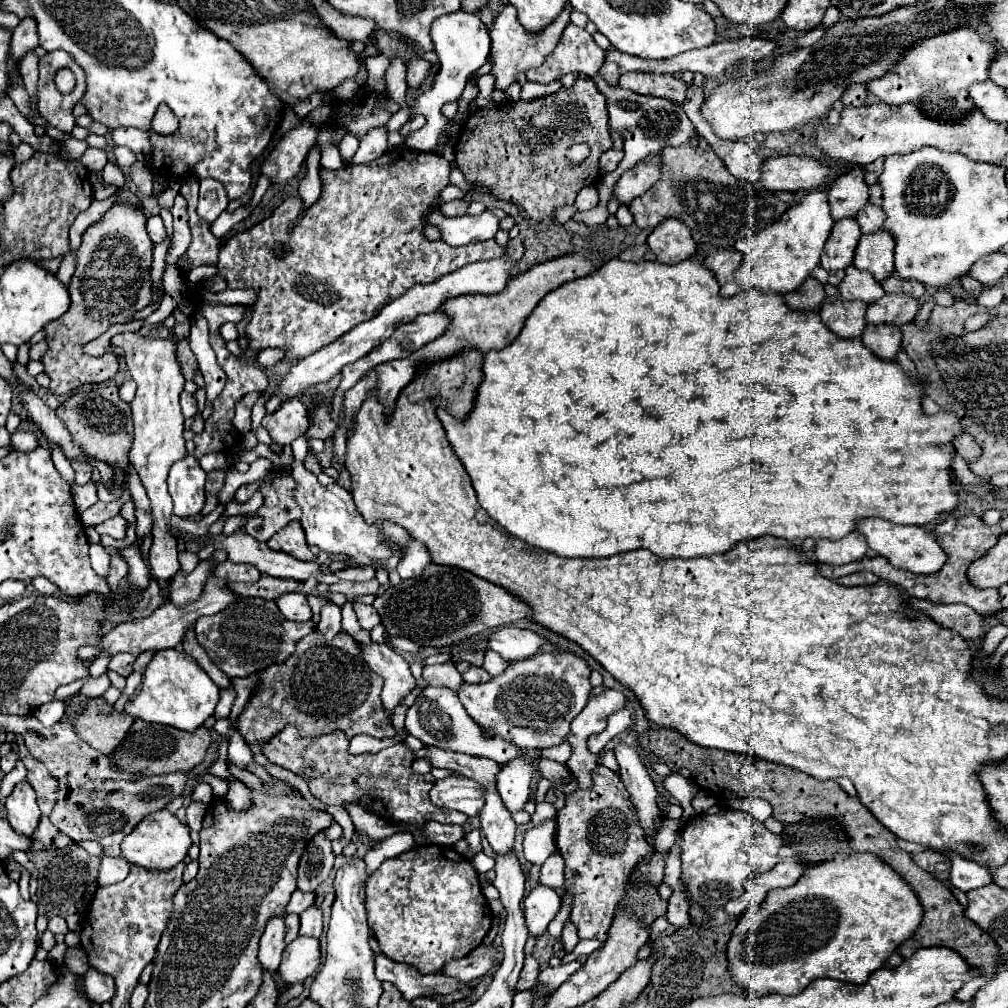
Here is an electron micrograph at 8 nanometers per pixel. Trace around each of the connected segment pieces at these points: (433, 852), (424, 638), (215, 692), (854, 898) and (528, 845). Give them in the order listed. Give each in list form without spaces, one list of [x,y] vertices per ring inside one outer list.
[[[420,844],[408,852],[382,862],[366,882],[366,910],[368,924],[378,940],[380,950],[396,960],[414,966],[420,974],[442,974],[442,968],[450,960],[468,956],[478,948],[492,928],[492,910],[482,894],[478,872],[472,862],[456,852],[452,846]]]
[[[430,564],[430,568],[426,568],[426,572],[418,578],[410,578],[410,580],[402,580],[402,584],[396,586],[388,586],[386,590],[382,590],[374,604],[372,604],[380,618],[382,618],[382,626],[386,628],[386,632],[390,636],[402,636],[402,638],[410,638],[414,642],[420,642],[424,646],[434,646],[434,648],[442,648],[442,646],[450,646],[454,642],[472,638],[484,630],[492,630],[492,628],[500,628],[506,624],[512,624],[516,620],[522,618],[530,618],[532,616],[532,606],[526,604],[524,600],[520,600],[518,596],[514,596],[512,592],[508,592],[506,588],[498,586],[498,584],[490,584],[488,580],[462,570],[462,568],[454,568],[454,566],[440,566],[440,564]]]
[[[168,648],[158,650],[152,662],[146,666],[142,692],[134,698],[134,702],[126,704],[126,712],[146,722],[158,722],[186,732],[194,732],[204,724],[206,718],[214,714],[218,700],[220,700],[220,688],[198,666],[198,662],[182,650]]]
[[[856,852],[848,856],[836,856],[834,860],[810,866],[802,878],[790,888],[774,888],[768,892],[758,912],[742,914],[730,944],[730,972],[744,988],[756,996],[778,992],[798,994],[814,978],[834,978],[852,984],[866,984],[868,976],[882,968],[896,948],[914,936],[922,920],[922,904],[912,892],[910,884],[892,870],[884,860],[870,852]]]
[[[548,820],[546,824],[540,824],[526,832],[524,836],[524,856],[530,864],[542,866],[550,854],[556,852],[554,836],[556,836],[556,822]]]

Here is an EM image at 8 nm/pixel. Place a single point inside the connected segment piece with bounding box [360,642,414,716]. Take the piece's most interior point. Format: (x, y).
(398, 680)

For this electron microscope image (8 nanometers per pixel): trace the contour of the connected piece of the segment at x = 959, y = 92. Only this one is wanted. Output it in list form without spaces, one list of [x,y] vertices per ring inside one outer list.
[[[958,28],[948,36],[934,36],[906,52],[902,64],[896,64],[882,80],[868,84],[868,90],[888,106],[906,102],[918,102],[920,110],[938,122],[958,122],[974,110],[974,102],[968,94],[968,86],[988,80],[990,62],[998,56],[992,42],[982,40],[974,28]]]

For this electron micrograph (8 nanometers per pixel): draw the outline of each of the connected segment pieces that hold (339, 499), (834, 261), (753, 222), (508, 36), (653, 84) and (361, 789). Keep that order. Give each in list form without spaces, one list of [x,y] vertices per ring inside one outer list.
[[[304,436],[292,444],[294,450],[294,464],[292,464],[292,476],[298,480],[298,492],[296,500],[302,508],[300,524],[306,532],[306,540],[310,546],[318,546],[320,550],[328,552],[328,556],[344,556],[350,564],[368,564],[368,566],[382,566],[386,570],[396,570],[398,562],[404,556],[406,546],[410,544],[412,536],[408,530],[394,522],[374,522],[368,524],[362,514],[356,512],[352,494],[334,482],[332,486],[322,486],[314,474],[306,472],[304,468],[304,456],[308,454],[308,442]]]
[[[856,220],[836,222],[828,240],[826,240],[826,244],[824,244],[820,266],[826,272],[848,268],[852,264],[854,250],[856,250],[856,244],[858,244],[860,236],[862,234],[860,234],[860,228],[858,228]]]
[[[694,136],[690,144],[664,148],[660,154],[664,162],[662,178],[646,194],[628,204],[638,228],[656,228],[666,218],[676,218],[692,230],[696,242],[734,248],[738,240],[764,230],[790,208],[790,204],[780,202],[776,192],[734,178],[700,136]]]
[[[506,4],[504,10],[496,16],[490,38],[492,38],[492,52],[490,52],[490,60],[492,60],[492,70],[490,74],[496,78],[496,90],[506,90],[510,84],[516,82],[518,74],[524,74],[532,68],[538,68],[546,56],[554,50],[554,46],[558,44],[562,30],[568,26],[570,22],[570,4],[562,10],[562,16],[558,16],[558,20],[554,20],[554,24],[550,24],[550,28],[546,28],[546,32],[538,32],[536,36],[526,34],[526,30],[520,26],[518,18],[516,18],[516,8]]]
[[[628,72],[620,78],[618,86],[626,90],[634,90],[638,94],[660,96],[674,102],[684,102],[688,84],[672,74],[646,74],[646,72]]]
[[[284,728],[278,736],[274,736],[274,740],[268,740],[262,748],[266,758],[272,764],[292,770],[298,776],[304,776],[304,770],[308,768],[322,772],[324,776],[312,774],[312,778],[308,778],[306,782],[312,794],[324,804],[342,806],[342,802],[352,802],[366,808],[369,813],[382,816],[384,820],[390,819],[390,823],[406,823],[414,826],[424,826],[424,822],[428,820],[436,820],[440,824],[464,824],[468,818],[464,812],[438,808],[430,802],[428,792],[436,780],[432,774],[422,776],[412,772],[414,754],[404,742],[398,742],[376,754],[350,756],[348,740],[342,732],[332,732],[332,734],[318,736],[314,740],[308,740],[308,738],[302,738],[296,728]]]

